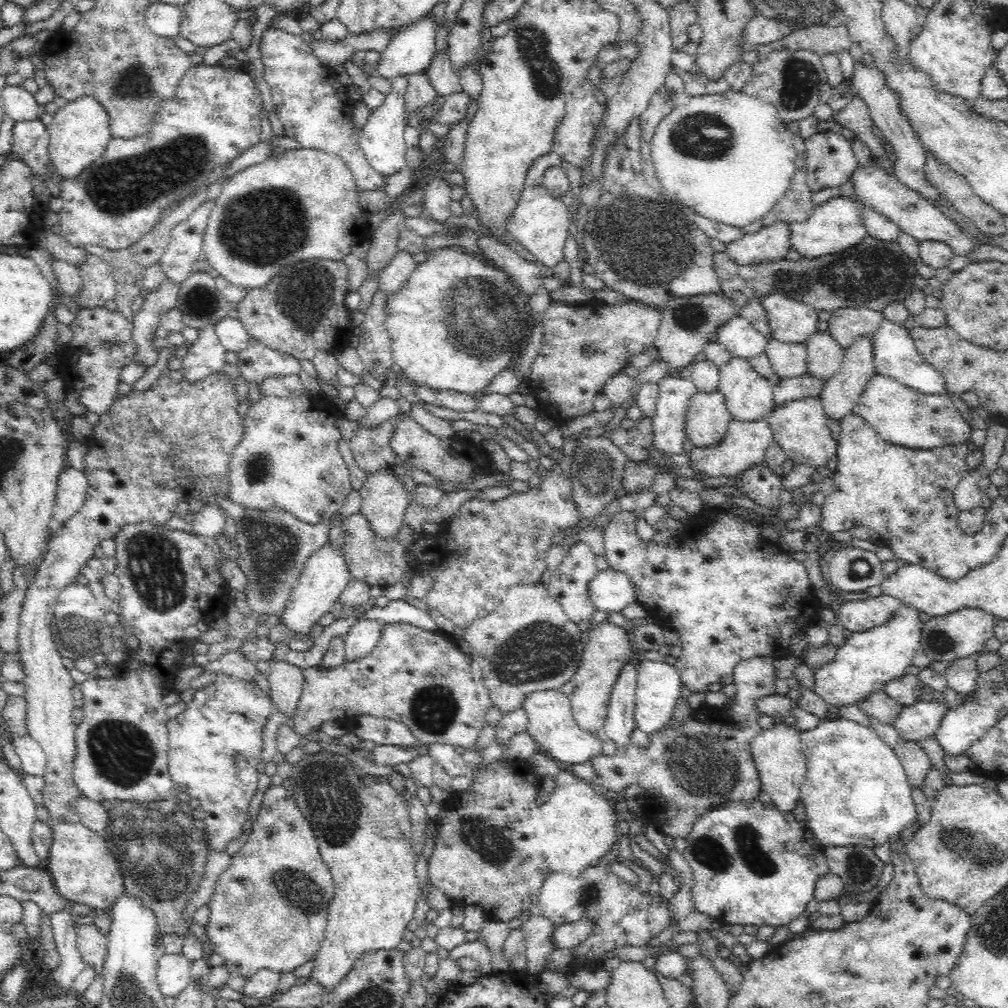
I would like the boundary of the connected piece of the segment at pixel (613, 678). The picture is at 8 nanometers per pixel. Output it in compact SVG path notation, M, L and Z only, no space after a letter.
M607 618L596 622L593 629L586 632L584 640L581 663L573 677L576 681L576 688L570 695L571 711L583 729L598 731L603 735L601 728L614 684L618 682L618 678L625 668L630 667L630 664L637 664L639 655L636 646L632 643L630 631L614 624Z

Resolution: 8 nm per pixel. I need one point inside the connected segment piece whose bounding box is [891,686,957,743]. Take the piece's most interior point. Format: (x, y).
(917, 722)

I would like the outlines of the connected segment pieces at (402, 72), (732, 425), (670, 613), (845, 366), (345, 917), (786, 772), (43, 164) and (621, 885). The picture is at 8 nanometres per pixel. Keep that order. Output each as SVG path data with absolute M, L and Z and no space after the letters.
M429 17L390 39L388 46L378 53L378 60L368 76L392 84L396 78L408 78L428 69L436 56L434 39L437 28Z
M731 417L725 435L718 444L694 446L689 455L698 473L705 473L713 477L724 475L738 478L746 470L764 464L766 451L774 440L774 431L768 419L745 421Z
M705 509L695 516L689 524L684 526L684 530L679 534L678 544L667 544L656 542L656 540L642 540L638 530L636 530L635 516L630 511L617 512L610 518L608 524L604 527L605 551L603 555L608 561L609 568L624 571L632 576L638 603L641 603L650 610L656 610L658 614L666 616L670 620L670 626L678 632L682 641L682 653L675 662L675 669L681 676L681 684L690 694L704 694L708 692L708 686L712 684L725 685L733 680L734 667L740 662L754 657L776 657L782 652L787 652L788 641L792 634L802 633L820 620L819 614L823 609L816 603L812 592L805 568L802 563L794 560L783 547L773 544L769 539L764 539L759 535L758 525L752 526L749 522L743 522L738 517L733 516L727 510Z
M874 335L857 336L847 346L840 368L833 375L829 376L822 394L819 395L824 401L824 408L828 418L841 420L846 415L852 414L856 399L874 375Z
M314 752L304 756L298 766L292 764L291 770L295 776L284 782L284 788L314 832L335 888L328 907L324 940L316 952L311 975L322 987L330 990L350 972L358 954L392 950L409 943L407 924L413 918L418 883L414 870L415 856L408 801L398 792L393 781L384 776L368 775L356 770L354 762L346 760L340 754L332 756L328 752Z
M778 722L761 730L749 746L756 767L761 790L767 792L779 809L793 809L800 798L802 783L806 780L807 766L801 747L801 731L790 724Z
M37 119L21 121L14 126L14 148L12 155L23 160L45 185L57 172L48 152L49 132Z
M605 866L586 867L578 874L570 875L566 871L549 871L538 892L536 905L542 910L542 914L554 924L561 925L565 922L574 922L579 918L594 917L598 921L596 931L586 938L580 945L574 947L574 962L572 968L580 969L586 966L590 960L595 960L607 951L614 951L622 946L648 947L649 941L658 936L668 922L667 901L660 894L640 893L636 887L610 872Z

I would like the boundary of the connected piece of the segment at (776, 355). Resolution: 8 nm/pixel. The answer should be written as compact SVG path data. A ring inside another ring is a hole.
M770 337L765 353L781 380L808 373L808 349L805 342L785 343Z

